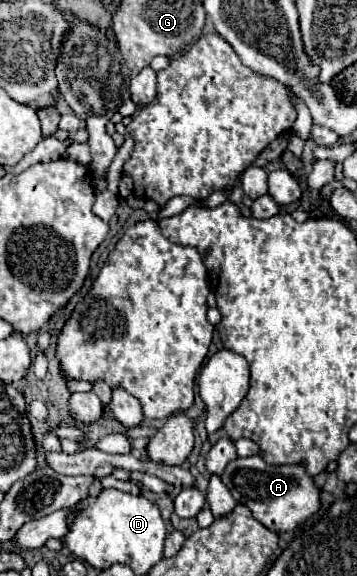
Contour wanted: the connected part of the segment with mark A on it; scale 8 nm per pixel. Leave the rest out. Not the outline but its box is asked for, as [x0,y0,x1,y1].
[219,455,319,533]

